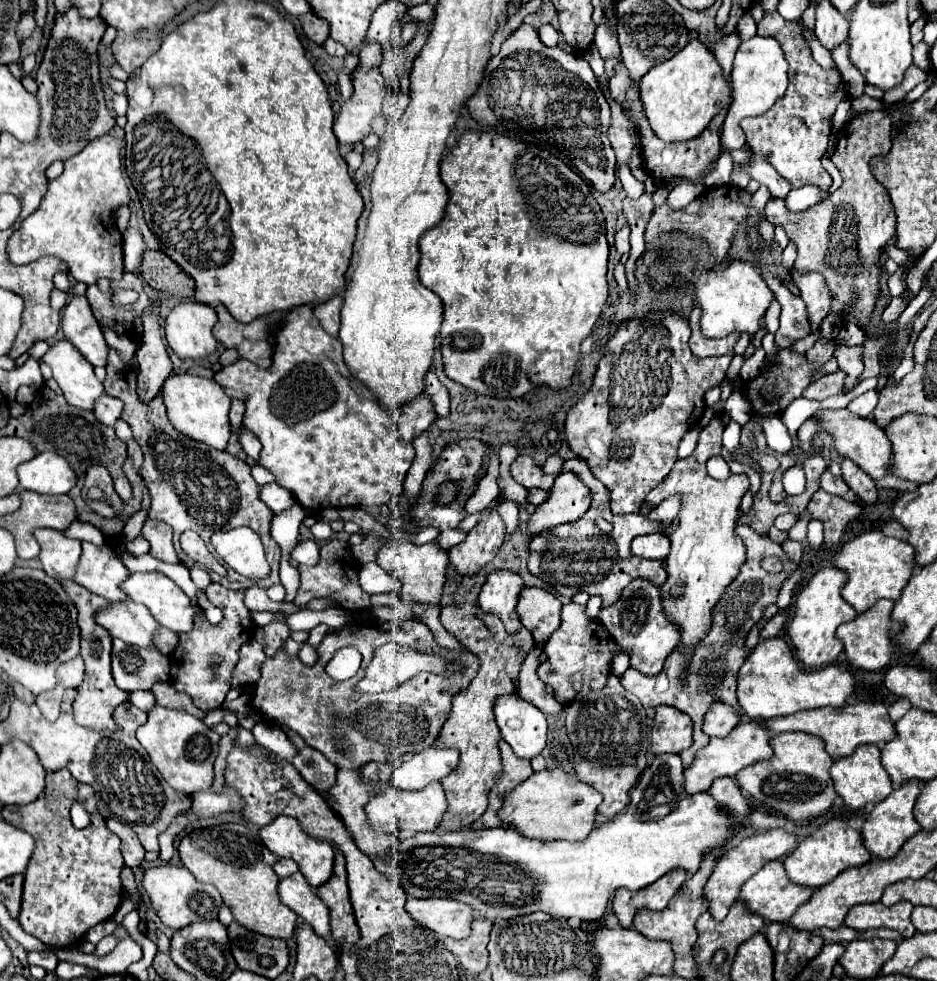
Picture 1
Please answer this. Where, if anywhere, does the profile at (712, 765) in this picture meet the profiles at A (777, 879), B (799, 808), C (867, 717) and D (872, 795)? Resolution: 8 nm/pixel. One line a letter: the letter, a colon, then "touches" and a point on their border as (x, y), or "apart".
A: apart
B: touches (761, 760)
C: touches (765, 726)
D: apart

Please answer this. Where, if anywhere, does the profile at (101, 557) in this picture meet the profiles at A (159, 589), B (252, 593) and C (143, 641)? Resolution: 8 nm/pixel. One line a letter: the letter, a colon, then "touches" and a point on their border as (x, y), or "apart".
A: touches (121, 588)
B: apart
C: touches (118, 602)

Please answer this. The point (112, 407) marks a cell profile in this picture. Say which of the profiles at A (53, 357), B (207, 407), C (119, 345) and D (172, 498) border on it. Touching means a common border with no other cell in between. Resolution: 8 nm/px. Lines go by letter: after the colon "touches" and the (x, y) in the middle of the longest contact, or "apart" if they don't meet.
A: touches (97, 399)
B: apart
C: apart
D: touches (116, 398)

